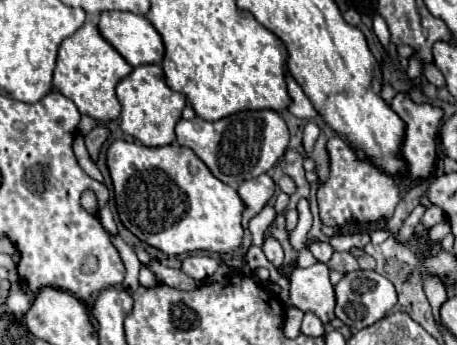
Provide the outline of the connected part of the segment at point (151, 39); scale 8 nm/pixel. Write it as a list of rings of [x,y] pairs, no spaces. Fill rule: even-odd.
[[[109,10],[97,20],[101,36],[131,64],[159,64],[165,48],[153,24],[139,14]]]

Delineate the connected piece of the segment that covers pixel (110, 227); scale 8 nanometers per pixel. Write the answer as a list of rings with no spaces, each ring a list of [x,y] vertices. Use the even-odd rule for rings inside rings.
[[[105,205],[101,211],[101,222],[103,228],[110,234],[116,235],[118,234],[117,226],[113,218],[112,211],[109,205]]]

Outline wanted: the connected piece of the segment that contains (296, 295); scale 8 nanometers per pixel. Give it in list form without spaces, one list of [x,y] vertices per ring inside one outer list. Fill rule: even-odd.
[[[317,262],[311,268],[295,268],[291,274],[291,294],[289,304],[299,308],[303,314],[313,312],[321,322],[331,320],[335,294],[329,282],[329,268]]]

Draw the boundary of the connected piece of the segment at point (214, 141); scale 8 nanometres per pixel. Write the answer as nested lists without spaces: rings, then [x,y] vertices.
[[[243,110],[221,118],[217,122],[207,122],[199,116],[193,120],[181,120],[175,128],[177,142],[193,150],[215,178],[237,188],[241,182],[267,172],[283,156],[289,132],[279,112],[275,110]]]

